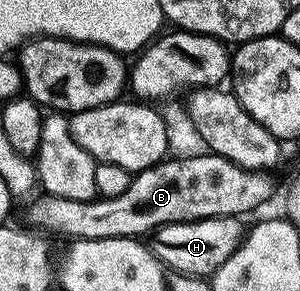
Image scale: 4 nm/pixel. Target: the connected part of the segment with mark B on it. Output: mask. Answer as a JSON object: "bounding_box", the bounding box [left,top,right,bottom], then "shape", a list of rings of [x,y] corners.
{"bounding_box":[31,152,271,240],"shape":[[[206,152],[192,158],[168,157],[155,166],[138,171],[132,177],[129,188],[121,192],[121,196],[93,200],[65,200],[52,194],[44,193],[31,208],[31,218],[36,227],[62,236],[68,240],[84,238],[85,240],[101,240],[102,238],[139,238],[168,226],[174,222],[196,222],[206,218],[233,218],[244,216],[250,210],[258,208],[262,202],[271,198],[271,184],[268,175],[263,172],[245,170],[228,159],[212,152]]]}

